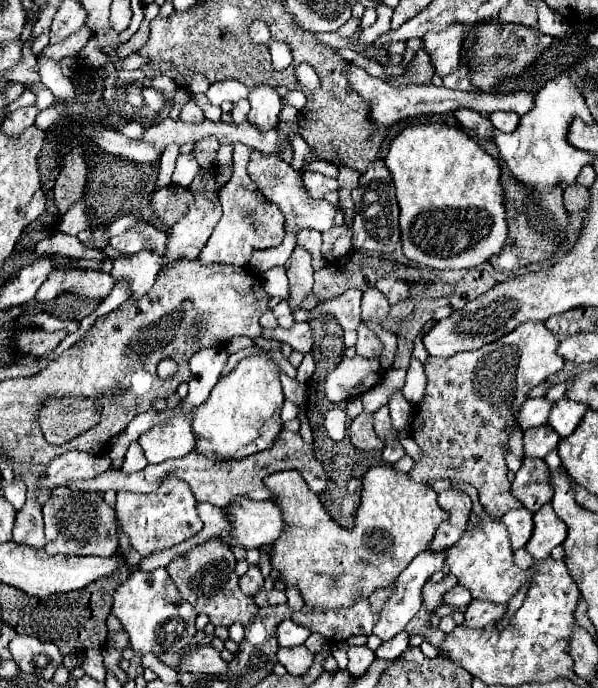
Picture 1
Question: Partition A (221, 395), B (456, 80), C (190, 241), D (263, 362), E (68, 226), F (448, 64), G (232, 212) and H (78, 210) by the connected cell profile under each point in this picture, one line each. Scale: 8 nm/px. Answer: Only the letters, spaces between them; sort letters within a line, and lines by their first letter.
A D
B
C
E H
F
G

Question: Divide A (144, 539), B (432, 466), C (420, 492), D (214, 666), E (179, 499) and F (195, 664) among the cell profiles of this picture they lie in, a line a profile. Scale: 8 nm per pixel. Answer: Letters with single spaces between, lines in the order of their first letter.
A E
B
C
D F

